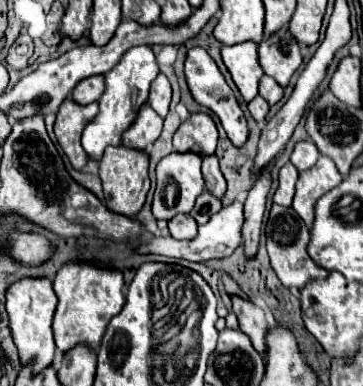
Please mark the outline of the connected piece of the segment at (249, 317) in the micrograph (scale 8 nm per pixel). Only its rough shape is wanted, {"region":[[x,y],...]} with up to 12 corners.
{"region":[[230,295],[240,329],[264,355],[268,319],[252,301]]}

